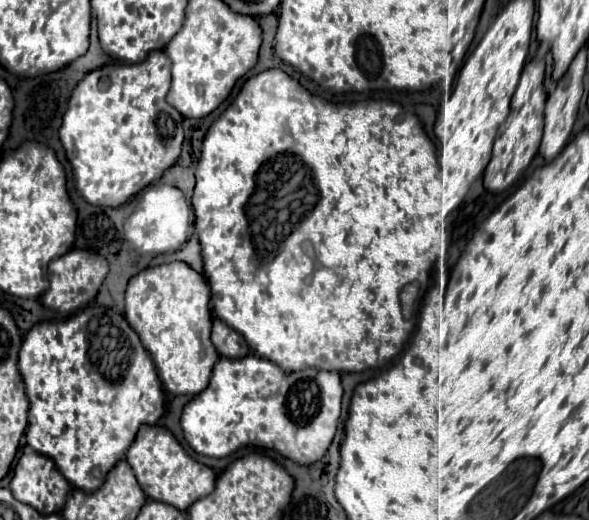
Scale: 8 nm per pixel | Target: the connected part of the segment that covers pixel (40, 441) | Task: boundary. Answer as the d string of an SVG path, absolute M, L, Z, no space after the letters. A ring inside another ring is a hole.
M88 305L86 309L74 313L72 317L68 317L66 321L44 321L38 323L36 327L30 329L30 333L26 335L22 349L20 349L20 361L18 361L18 369L20 375L24 379L26 385L26 397L30 401L30 409L28 409L28 429L26 429L26 443L40 455L48 457L54 461L54 465L58 467L58 471L64 475L64 479L84 491L84 493L94 493L98 487L102 487L108 471L126 457L128 447L132 445L132 441L136 439L136 433L142 425L156 425L156 421L162 417L164 413L164 391L162 391L162 383L158 379L156 367L148 355L148 351L142 347L138 335L134 333L134 329L128 325L128 321L124 319L124 315L120 315L114 309L104 309L98 305Z

